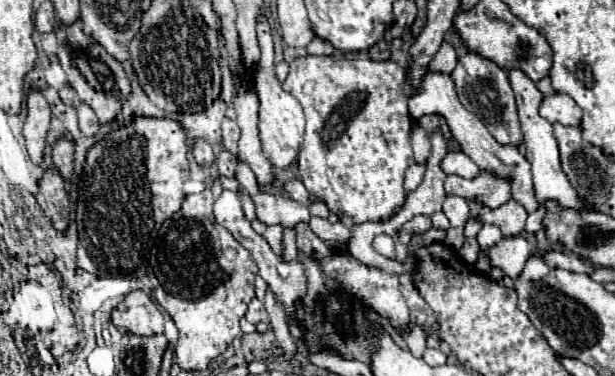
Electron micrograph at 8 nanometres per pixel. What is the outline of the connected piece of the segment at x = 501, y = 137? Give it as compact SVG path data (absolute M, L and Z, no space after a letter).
M467 53L459 59L451 77L455 81L459 101L473 115L477 115L481 119L481 123L487 127L487 131L491 131L491 135L495 137L495 141L499 145L519 147L523 143L523 133L521 133L519 119L517 119L515 97L513 97L507 73L503 69L499 69L493 61L487 61L487 59L479 57L477 53Z

